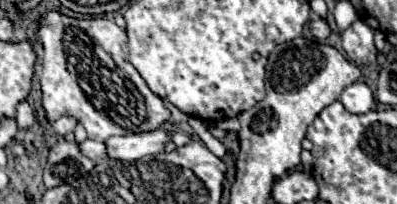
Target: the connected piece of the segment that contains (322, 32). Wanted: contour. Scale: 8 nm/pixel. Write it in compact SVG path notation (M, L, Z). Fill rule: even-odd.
M315 17L313 21L309 21L309 29L311 29L311 33L313 33L319 41L323 41L323 39L327 39L327 37L331 35L331 29L329 29L327 21L325 21L325 19L319 19L319 17Z

